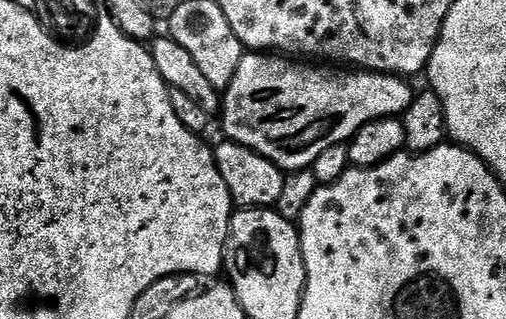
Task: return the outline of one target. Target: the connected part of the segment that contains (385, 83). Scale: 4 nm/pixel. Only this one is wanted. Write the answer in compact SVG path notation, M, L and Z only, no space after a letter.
M251 51L243 55L240 70L236 70L236 78L232 78L232 82L224 90L220 117L222 116L222 128L226 131L225 139L259 152L287 173L298 174L313 166L316 158L320 158L320 154L324 154L328 146L346 144L368 122L385 116L401 117L415 98L415 89L410 89L403 77L361 70L333 72L330 68L333 67L299 62L282 54Z

